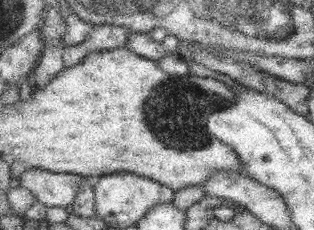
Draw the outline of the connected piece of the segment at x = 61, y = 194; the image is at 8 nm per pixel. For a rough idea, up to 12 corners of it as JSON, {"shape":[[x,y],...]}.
{"shape":[[33,168],[19,184],[47,208],[70,209],[84,176]]}

